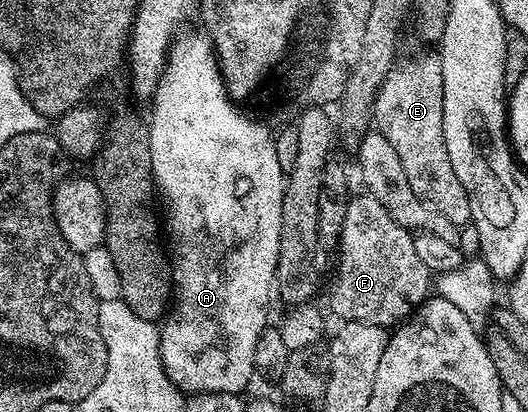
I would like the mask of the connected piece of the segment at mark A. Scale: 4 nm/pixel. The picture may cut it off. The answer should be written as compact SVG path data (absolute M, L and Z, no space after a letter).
M198 31L198 33L186 33L174 38L174 43L170 47L169 53L166 54L166 66L162 69L162 74L158 80L158 85L154 89L152 104L154 110L150 113L148 124L150 127L150 146L152 147L152 171L154 172L154 184L157 192L166 200L166 217L164 213L164 233L168 238L168 257L172 262L172 308L167 312L164 320L160 325L160 332L158 334L158 354L162 356L162 365L166 368L166 374L178 390L183 394L193 395L195 393L236 393L241 394L242 388L249 383L250 380L255 380L256 374L254 372L254 356L256 355L256 339L260 339L260 335L267 329L268 321L266 321L266 304L270 301L270 293L272 297L272 290L275 288L276 282L274 279L274 272L276 271L276 263L278 262L278 252L280 251L280 211L284 207L284 195L286 194L286 177L283 174L280 162L276 160L276 147L274 146L274 133L271 130L266 130L264 126L258 121L253 121L246 113L241 113L239 106L231 101L229 93L226 92L226 83L222 80L222 71L218 67L218 58L214 55L214 46L210 43L210 38L206 36L205 32Z

